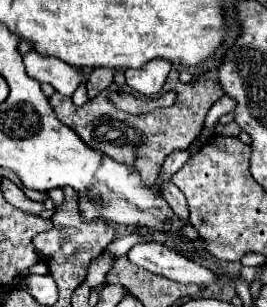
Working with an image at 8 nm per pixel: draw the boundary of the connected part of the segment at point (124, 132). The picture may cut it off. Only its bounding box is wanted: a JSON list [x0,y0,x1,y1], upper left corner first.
[50,69,224,187]

